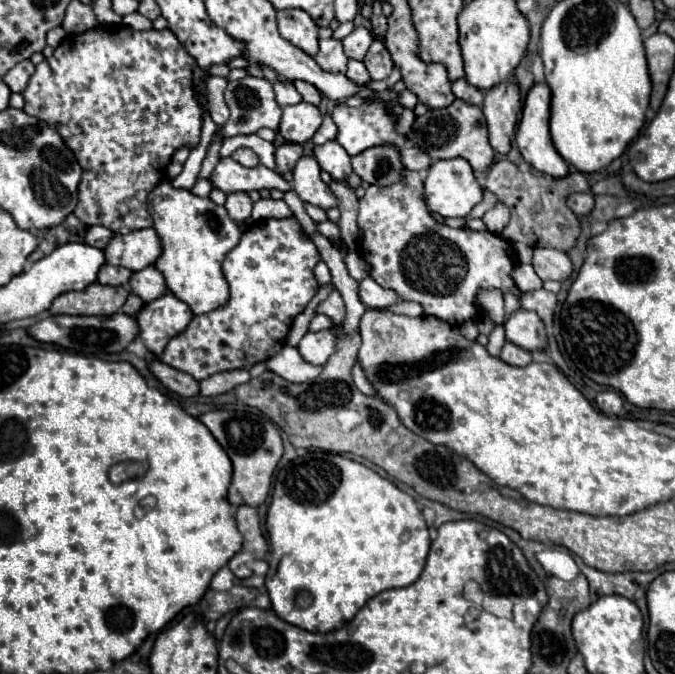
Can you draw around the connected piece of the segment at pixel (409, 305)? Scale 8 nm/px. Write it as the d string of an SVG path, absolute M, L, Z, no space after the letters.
M396 302L392 306L388 306L386 310L390 310L392 314L402 314L402 316L422 316L422 306L418 306L416 302Z

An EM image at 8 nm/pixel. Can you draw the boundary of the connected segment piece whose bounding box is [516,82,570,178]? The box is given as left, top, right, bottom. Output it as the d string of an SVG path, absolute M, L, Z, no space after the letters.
M546 82L534 84L528 90L526 100L524 100L522 120L520 120L518 130L516 130L516 144L518 144L524 160L528 164L532 164L536 170L546 172L554 178L564 178L570 168L568 168L566 160L558 154L558 150L554 148L554 142L550 138L550 98L552 98L552 92L550 92L550 86Z

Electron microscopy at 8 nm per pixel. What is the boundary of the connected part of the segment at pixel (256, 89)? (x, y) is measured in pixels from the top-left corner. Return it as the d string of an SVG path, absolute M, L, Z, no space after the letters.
M246 76L228 82L224 98L228 104L234 104L234 134L254 134L260 128L278 128L282 108L266 78Z

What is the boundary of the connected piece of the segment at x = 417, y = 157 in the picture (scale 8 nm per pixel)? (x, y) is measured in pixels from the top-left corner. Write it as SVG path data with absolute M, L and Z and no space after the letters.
M414 146L402 148L400 154L402 154L402 164L406 166L406 170L426 170L432 164L428 154L420 148L414 148Z

